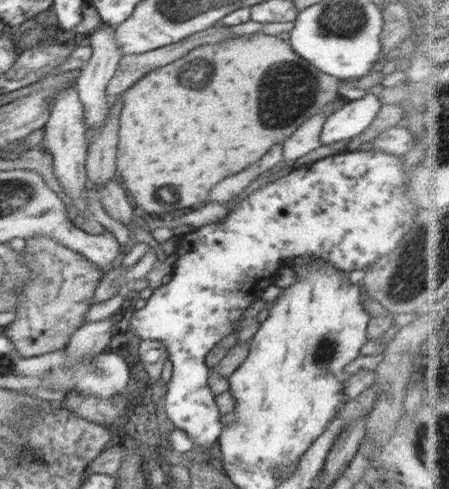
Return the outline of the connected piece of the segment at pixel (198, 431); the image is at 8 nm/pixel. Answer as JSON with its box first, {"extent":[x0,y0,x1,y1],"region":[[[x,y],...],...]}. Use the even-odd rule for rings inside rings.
{"extent":[129,147,428,448],"region":[[[361,147],[354,152],[342,151],[337,154],[331,154],[324,159],[320,159],[308,165],[302,165],[299,168],[291,168],[288,172],[284,171],[279,175],[266,179],[264,185],[252,186],[248,189],[246,197],[239,200],[236,204],[231,206],[229,213],[226,218],[219,220],[216,224],[207,224],[204,227],[197,227],[191,233],[182,233],[177,236],[175,242],[174,253],[178,256],[178,259],[174,263],[172,280],[167,284],[163,284],[158,289],[154,290],[145,307],[141,309],[136,309],[130,318],[129,330],[130,334],[136,336],[136,343],[144,340],[159,340],[160,344],[166,346],[168,349],[169,359],[173,364],[172,376],[167,382],[167,392],[165,396],[165,409],[167,412],[167,417],[173,422],[173,424],[178,429],[182,429],[186,432],[188,436],[189,448],[195,446],[212,446],[216,440],[219,438],[219,434],[223,429],[222,424],[219,421],[221,417],[220,411],[216,405],[215,393],[211,391],[209,385],[208,377],[208,367],[204,360],[206,360],[206,354],[218,344],[226,336],[234,334],[235,332],[235,321],[250,320],[252,311],[249,305],[260,298],[260,293],[263,292],[268,284],[275,283],[280,269],[285,266],[286,258],[296,258],[297,256],[312,256],[324,259],[325,261],[331,262],[335,268],[340,271],[348,272],[352,276],[358,276],[365,270],[368,270],[371,264],[376,262],[380,257],[384,257],[390,254],[398,245],[400,240],[404,238],[406,232],[414,230],[416,226],[412,224],[422,224],[422,226],[428,226],[426,220],[414,220],[412,216],[416,214],[412,208],[408,210],[408,206],[404,204],[404,194],[402,190],[398,190],[398,183],[394,180],[400,180],[405,172],[400,172],[404,170],[404,157],[396,154],[388,154],[387,152],[382,152],[379,149],[370,149],[369,147]]]}

